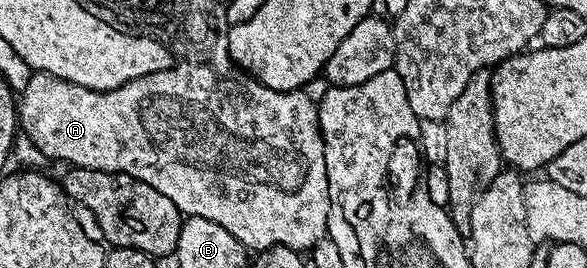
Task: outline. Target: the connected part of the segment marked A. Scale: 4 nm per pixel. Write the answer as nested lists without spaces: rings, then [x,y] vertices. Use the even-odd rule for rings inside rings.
[[[219,41],[219,45],[215,45],[215,53],[211,53],[211,65],[183,65],[183,69],[156,68],[149,75],[127,80],[116,89],[86,89],[48,73],[32,72],[29,83],[17,97],[17,121],[21,126],[22,136],[28,137],[52,162],[64,161],[64,166],[76,169],[100,169],[133,175],[133,179],[141,179],[141,183],[149,183],[149,187],[154,187],[156,191],[161,191],[161,195],[173,199],[180,213],[187,217],[204,217],[213,219],[213,223],[221,223],[221,227],[225,227],[225,231],[229,231],[229,235],[237,238],[248,250],[258,251],[274,245],[284,245],[290,249],[310,251],[318,241],[327,236],[329,183],[325,175],[325,147],[319,130],[318,104],[313,97],[311,101],[307,91],[277,91],[273,87],[265,87],[250,73],[244,73],[231,60],[227,41]]]

